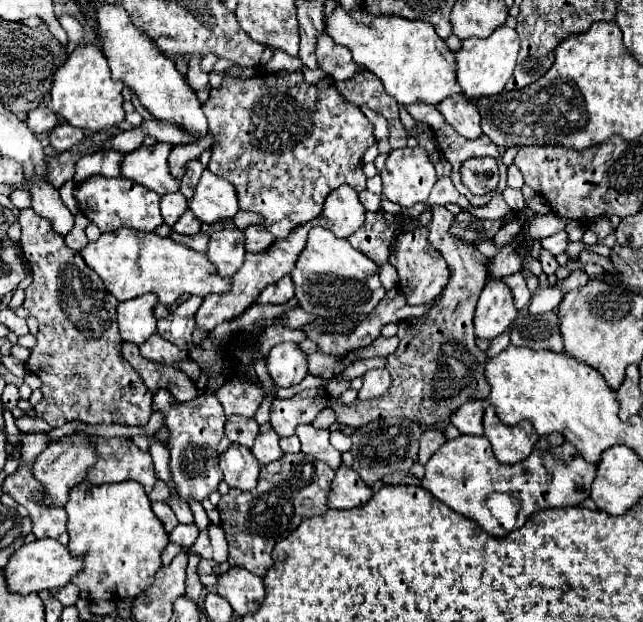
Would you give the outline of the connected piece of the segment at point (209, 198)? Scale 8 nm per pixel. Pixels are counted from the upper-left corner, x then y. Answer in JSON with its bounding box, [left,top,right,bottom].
[189,170,239,224]

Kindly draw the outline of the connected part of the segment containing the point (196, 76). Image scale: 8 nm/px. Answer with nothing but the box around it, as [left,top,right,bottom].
[187,56,209,90]

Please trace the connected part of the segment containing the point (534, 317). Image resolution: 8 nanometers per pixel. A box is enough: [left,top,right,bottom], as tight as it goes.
[511,310,563,352]

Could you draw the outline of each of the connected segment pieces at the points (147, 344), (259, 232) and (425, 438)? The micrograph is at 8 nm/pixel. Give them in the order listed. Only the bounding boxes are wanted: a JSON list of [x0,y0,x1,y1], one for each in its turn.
[[139,334,187,366],[245,224,275,254],[419,428,447,464]]

